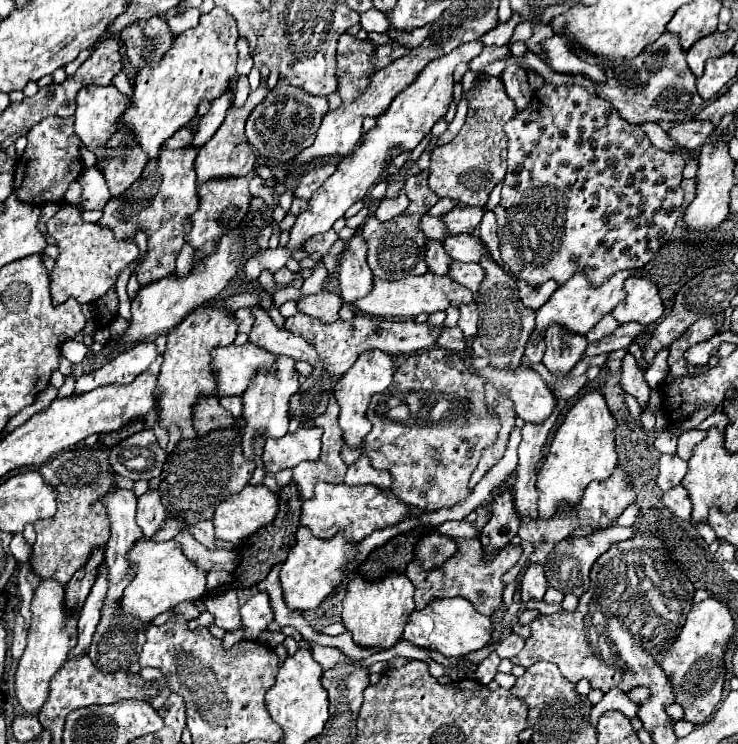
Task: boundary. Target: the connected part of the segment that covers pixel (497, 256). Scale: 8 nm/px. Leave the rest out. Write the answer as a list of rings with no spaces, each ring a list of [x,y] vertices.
[[[485,211],[485,217],[483,217],[483,223],[479,227],[479,237],[481,241],[485,243],[487,251],[491,253],[493,261],[497,261],[497,265],[505,267],[503,259],[501,259],[501,253],[499,253],[499,243],[497,243],[497,221],[495,221],[495,213],[493,211]]]

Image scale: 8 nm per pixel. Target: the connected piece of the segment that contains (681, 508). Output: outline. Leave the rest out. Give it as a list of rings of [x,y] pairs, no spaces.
[[[679,485],[679,487],[673,487],[673,489],[665,491],[661,501],[663,501],[665,507],[669,507],[678,518],[683,519],[683,521],[691,520],[692,503],[689,499],[689,493],[685,491],[685,487]]]

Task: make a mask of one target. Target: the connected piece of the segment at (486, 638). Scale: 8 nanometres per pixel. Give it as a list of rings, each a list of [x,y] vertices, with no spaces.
[[[453,597],[453,599],[435,599],[423,611],[413,611],[409,623],[405,625],[403,637],[417,647],[437,649],[445,657],[463,657],[491,645],[493,629],[495,627],[487,615],[477,613],[467,599]]]

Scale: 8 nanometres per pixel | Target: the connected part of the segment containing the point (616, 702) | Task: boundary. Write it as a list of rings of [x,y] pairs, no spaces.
[[[615,688],[604,694],[601,701],[592,707],[589,716],[590,724],[597,725],[599,717],[609,710],[621,711],[630,719],[638,718],[638,705],[632,702],[623,691]]]

